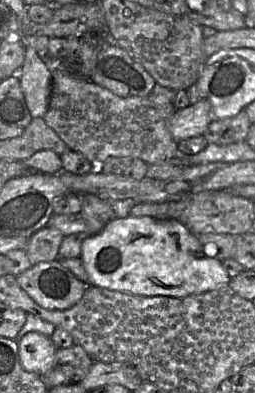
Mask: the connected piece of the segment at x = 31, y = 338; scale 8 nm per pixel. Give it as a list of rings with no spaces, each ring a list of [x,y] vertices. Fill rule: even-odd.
[[[28,332],[19,342],[19,356],[23,367],[39,375],[44,375],[54,366],[56,352],[52,339],[40,332]]]

